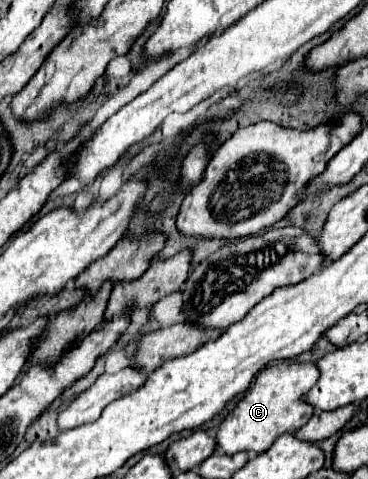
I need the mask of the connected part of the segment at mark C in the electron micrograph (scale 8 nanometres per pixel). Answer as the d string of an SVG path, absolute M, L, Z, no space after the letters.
M276 363L262 369L250 391L220 423L216 431L216 449L226 455L240 451L264 453L280 435L300 429L314 413L314 409L302 401L302 393L306 393L316 379L318 367L314 363Z

